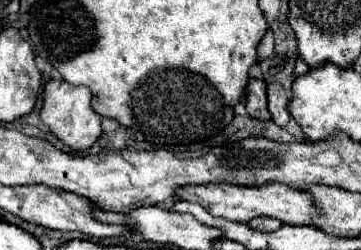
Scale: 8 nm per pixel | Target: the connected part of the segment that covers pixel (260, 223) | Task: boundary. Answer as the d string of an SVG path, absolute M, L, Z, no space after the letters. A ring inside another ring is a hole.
M254 217L248 221L248 225L252 229L258 229L258 231L276 231L282 223L278 219L272 219L272 217Z

